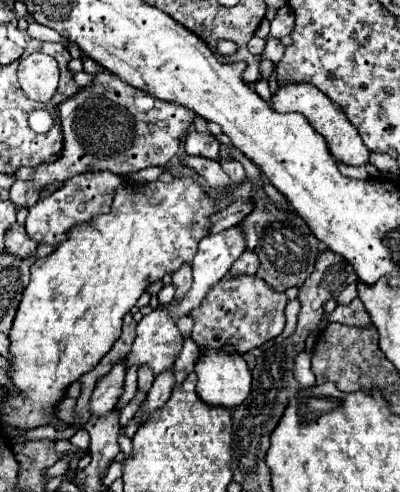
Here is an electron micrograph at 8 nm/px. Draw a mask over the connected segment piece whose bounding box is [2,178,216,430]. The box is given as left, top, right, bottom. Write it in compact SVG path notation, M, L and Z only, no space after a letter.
M176 178L174 182L162 182L162 180L156 180L156 182L144 182L144 184L132 184L128 180L122 180L122 184L116 188L114 192L114 202L112 202L112 208L108 214L98 214L96 218L92 218L90 222L86 224L76 224L72 226L72 230L68 230L64 242L60 242L56 246L56 250L52 254L46 256L46 260L36 260L30 268L30 284L26 286L24 294L22 294L22 302L18 306L18 312L16 312L16 318L14 318L14 324L12 324L12 330L8 334L10 338L10 352L14 356L12 360L12 382L14 386L18 388L18 396L14 396L12 392L6 394L6 402L4 402L4 424L12 426L12 428L18 428L18 430L28 430L28 428L36 428L36 426L44 426L48 424L48 412L52 412L52 408L60 402L60 398L64 396L66 388L78 380L78 376L82 376L84 372L92 370L100 360L102 356L112 348L112 344L116 342L116 338L120 336L120 330L122 330L122 318L126 312L130 312L130 308L138 302L138 298L144 294L146 286L160 280L166 272L174 272L176 266L180 268L182 262L192 262L196 250L198 250L198 242L208 234L208 216L216 212L216 200L210 198L206 194L206 190L202 188L200 182L194 182L194 180L188 180L188 178Z

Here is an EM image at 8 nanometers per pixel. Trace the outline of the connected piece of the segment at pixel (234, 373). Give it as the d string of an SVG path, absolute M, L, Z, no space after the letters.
M208 348L202 354L202 358L198 360L194 372L198 374L198 386L196 386L198 396L208 406L220 406L220 408L226 408L226 410L234 410L250 394L252 374L250 374L250 370L248 370L248 366L246 366L246 362L242 360L240 354L226 354L226 352Z

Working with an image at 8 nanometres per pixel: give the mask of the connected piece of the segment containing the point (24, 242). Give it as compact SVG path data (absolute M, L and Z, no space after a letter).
M12 224L10 230L6 230L4 234L4 244L6 244L6 250L18 258L26 258L30 254L36 252L36 242L32 242L28 238L28 234L24 232L24 226L22 224Z

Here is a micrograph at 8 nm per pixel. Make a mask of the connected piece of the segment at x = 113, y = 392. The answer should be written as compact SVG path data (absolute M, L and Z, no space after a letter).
M118 362L108 376L104 376L90 398L90 414L92 416L106 416L114 410L124 386L124 362Z

